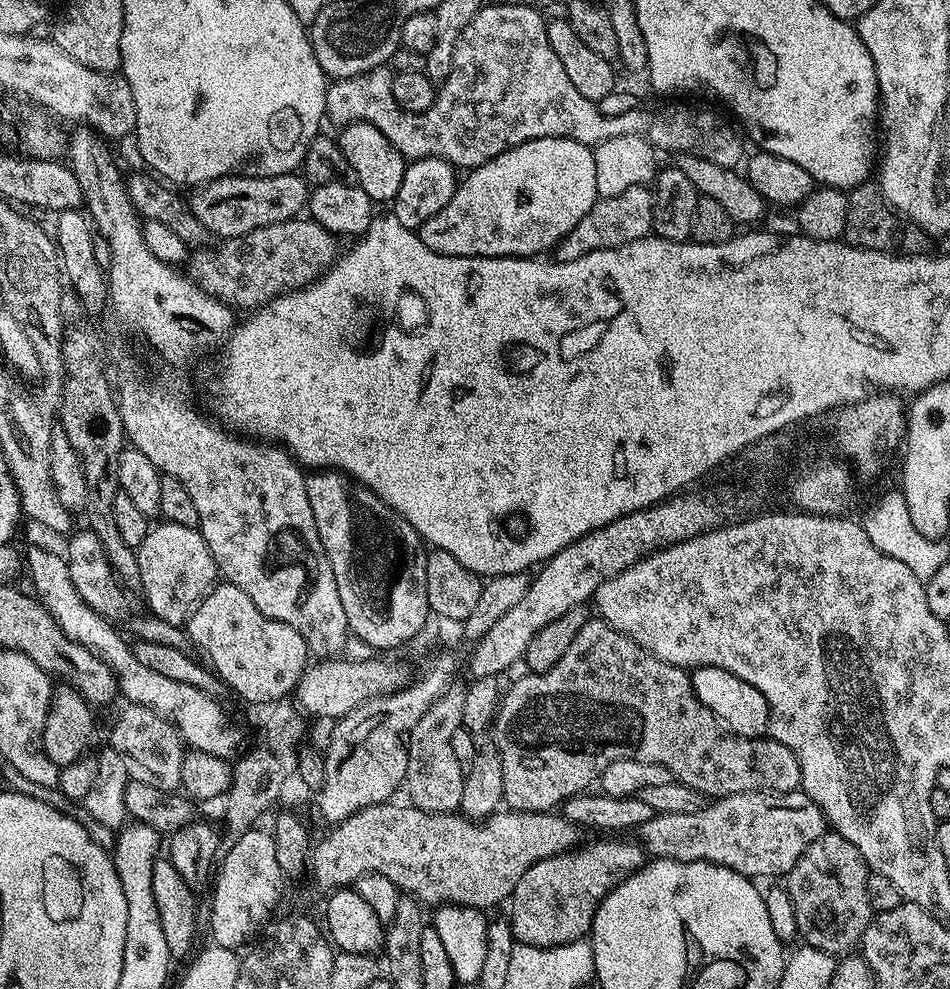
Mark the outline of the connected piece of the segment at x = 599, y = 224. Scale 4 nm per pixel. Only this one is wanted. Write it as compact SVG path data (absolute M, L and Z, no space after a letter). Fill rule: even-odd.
M639 184L630 186L630 190L622 190L622 194L613 196L601 196L596 205L588 211L586 218L570 230L554 249L556 260L562 262L574 262L591 252L617 248L626 242L634 242L638 238L649 235L652 232L652 198L654 192L651 187Z

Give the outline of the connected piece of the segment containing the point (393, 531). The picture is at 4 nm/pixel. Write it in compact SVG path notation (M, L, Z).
M316 470L305 475L306 498L310 498L310 510L314 510L314 522L330 558L330 570L334 570L334 582L338 582L338 598L342 598L342 610L346 610L346 622L353 637L366 642L373 650L400 648L413 641L430 619L426 598L426 562L428 552L418 530L378 498L359 480L353 480L335 470Z

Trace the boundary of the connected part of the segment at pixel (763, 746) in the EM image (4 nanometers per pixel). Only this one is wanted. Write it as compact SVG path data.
M589 618L586 626L574 634L574 642L570 642L570 650L562 654L562 658L545 672L528 672L513 686L503 693L500 710L494 721L494 743L496 753L500 755L502 762L502 786L504 787L503 803L513 812L547 812L563 805L570 796L581 795L585 790L599 781L602 770L610 766L610 762L622 762L633 760L634 762L654 762L658 766L666 766L670 770L673 779L681 784L690 786L705 798L719 798L730 794L742 794L743 792L794 792L800 788L800 767L794 750L788 746L782 746L782 742L771 738L746 738L725 728L724 723L698 698L698 694L692 685L692 677L685 669L677 664L666 662L654 654L650 654L638 642L634 642L625 632L614 630L605 620Z

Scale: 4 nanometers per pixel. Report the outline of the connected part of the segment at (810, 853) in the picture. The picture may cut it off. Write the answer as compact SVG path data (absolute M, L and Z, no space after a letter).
M825 831L824 835L806 846L802 858L798 858L786 873L786 887L790 902L794 902L799 939L807 947L839 957L851 953L859 945L874 915L870 898L866 898L869 871L858 846L854 846L854 842L846 842L846 838L837 832Z

